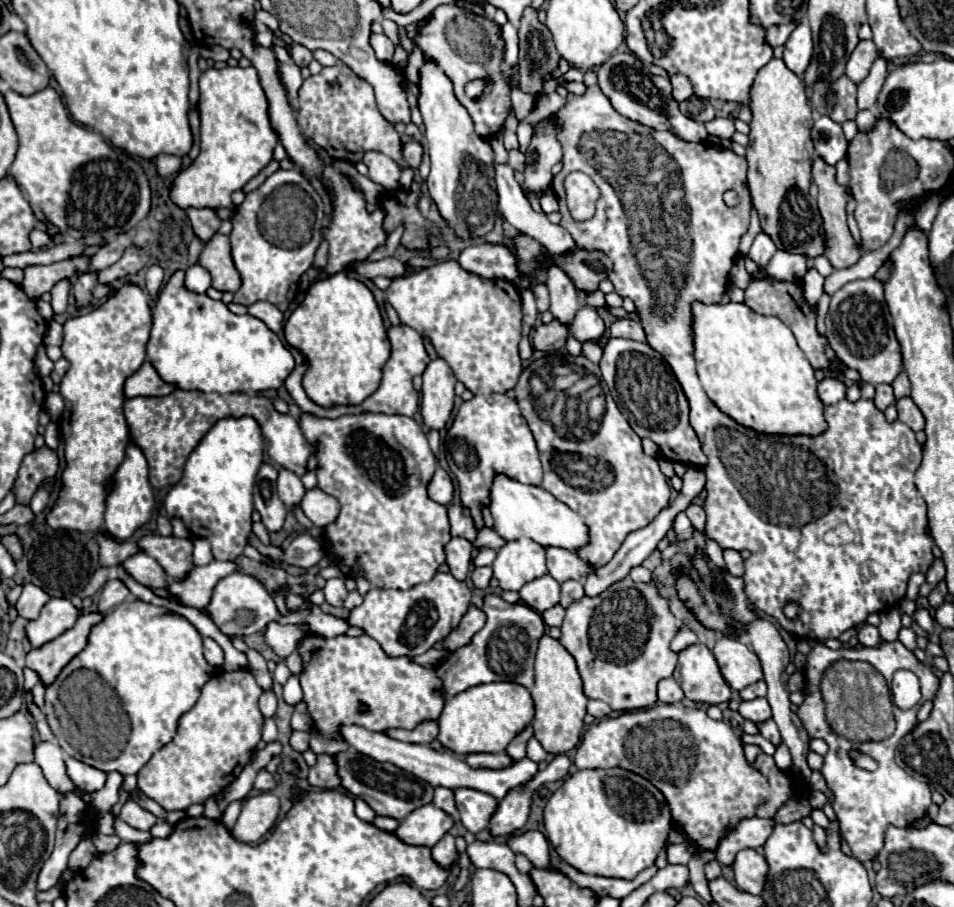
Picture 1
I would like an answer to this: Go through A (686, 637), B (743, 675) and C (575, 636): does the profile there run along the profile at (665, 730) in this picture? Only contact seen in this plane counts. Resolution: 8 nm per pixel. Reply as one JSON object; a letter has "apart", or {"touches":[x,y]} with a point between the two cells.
{"A":"apart","B":"apart","C":{"touches":[633,709]}}

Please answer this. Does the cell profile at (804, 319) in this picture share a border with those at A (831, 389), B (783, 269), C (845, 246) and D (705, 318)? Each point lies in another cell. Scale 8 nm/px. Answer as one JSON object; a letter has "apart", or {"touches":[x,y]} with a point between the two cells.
{"A":{"touches":[835,374]},"B":{"touches":[784,280]},"C":"apart","D":{"touches":[788,327]}}

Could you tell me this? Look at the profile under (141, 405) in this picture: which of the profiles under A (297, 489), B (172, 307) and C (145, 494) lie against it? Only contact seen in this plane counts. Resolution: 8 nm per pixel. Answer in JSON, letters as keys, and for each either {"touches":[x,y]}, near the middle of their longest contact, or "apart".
{"A":{"touches":[289,470]},"B":{"touches":[215,392]},"C":{"touches":[147,464]}}

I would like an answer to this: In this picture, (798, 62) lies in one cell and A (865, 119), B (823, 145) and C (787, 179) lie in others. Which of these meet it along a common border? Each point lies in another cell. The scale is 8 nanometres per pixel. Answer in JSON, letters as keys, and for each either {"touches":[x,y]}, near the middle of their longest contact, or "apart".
{"A":"apart","B":"apart","C":{"touches":[790,70]}}

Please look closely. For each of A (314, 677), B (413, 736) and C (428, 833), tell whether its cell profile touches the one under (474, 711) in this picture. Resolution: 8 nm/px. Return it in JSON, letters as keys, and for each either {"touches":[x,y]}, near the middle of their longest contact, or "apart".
{"A":{"touches":[443,707]},"B":{"touches":[438,728]},"C":"apart"}

